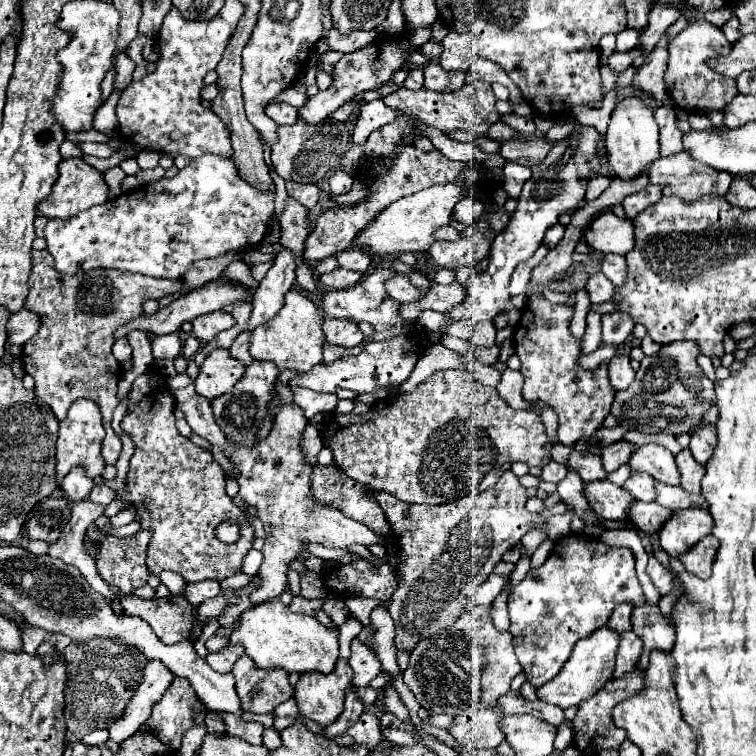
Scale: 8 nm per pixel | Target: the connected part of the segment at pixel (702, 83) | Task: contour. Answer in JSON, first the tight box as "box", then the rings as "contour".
{"box":[664,20,736,114],"contour":[[[706,20],[694,22],[686,26],[676,38],[668,44],[668,68],[664,72],[664,84],[668,90],[668,96],[672,98],[672,106],[680,108],[688,114],[706,114],[708,110],[722,110],[736,94],[736,82],[716,74],[706,62],[714,56],[726,56],[730,54],[730,42],[724,38],[720,28],[712,26]]]}

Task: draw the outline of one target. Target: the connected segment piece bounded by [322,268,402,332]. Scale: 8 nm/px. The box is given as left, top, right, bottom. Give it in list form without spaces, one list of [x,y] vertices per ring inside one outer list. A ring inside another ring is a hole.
[[[378,268],[378,270],[374,270],[370,276],[366,276],[362,282],[358,282],[352,288],[334,290],[334,292],[324,294],[324,298],[322,298],[324,314],[330,316],[330,318],[346,318],[346,320],[354,320],[354,322],[362,322],[364,320],[364,322],[370,322],[374,326],[374,330],[378,330],[378,332],[386,330],[388,326],[402,324],[402,318],[398,316],[398,306],[400,304],[396,300],[390,300],[386,296],[386,290],[384,290],[384,280],[388,280],[390,276],[394,276],[392,270]]]

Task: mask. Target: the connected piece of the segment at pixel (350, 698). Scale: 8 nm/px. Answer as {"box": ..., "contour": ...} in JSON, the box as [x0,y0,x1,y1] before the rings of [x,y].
{"box":[322,686,364,738],"contour":[[[350,686],[348,692],[346,692],[346,698],[344,698],[344,710],[342,710],[342,714],[338,716],[338,720],[334,724],[330,724],[330,726],[324,728],[324,734],[322,736],[334,738],[334,736],[342,734],[346,728],[350,728],[358,720],[358,716],[362,712],[364,712],[364,702],[356,694],[356,688]]]}

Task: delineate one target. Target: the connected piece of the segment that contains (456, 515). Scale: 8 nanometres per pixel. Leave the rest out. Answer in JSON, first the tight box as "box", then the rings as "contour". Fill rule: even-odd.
{"box":[376,470,540,650],"contour":[[[512,470],[504,472],[502,478],[498,480],[498,484],[494,488],[490,488],[490,492],[482,492],[478,496],[464,496],[460,500],[440,504],[440,506],[408,504],[388,492],[376,492],[376,498],[392,526],[392,534],[394,534],[398,550],[406,556],[406,562],[398,568],[402,580],[388,604],[388,612],[396,626],[396,638],[394,638],[396,648],[402,648],[402,650],[412,650],[420,638],[426,638],[426,636],[434,634],[436,630],[442,630],[442,628],[448,628],[450,624],[454,624],[458,620],[458,616],[464,612],[466,604],[470,604],[474,590],[492,574],[494,564],[502,560],[502,554],[506,550],[514,548],[530,528],[540,524],[540,522],[536,522],[536,518],[540,518],[540,516],[530,514],[524,508],[524,504],[528,500],[526,488],[518,482],[518,478],[512,474]]]}

